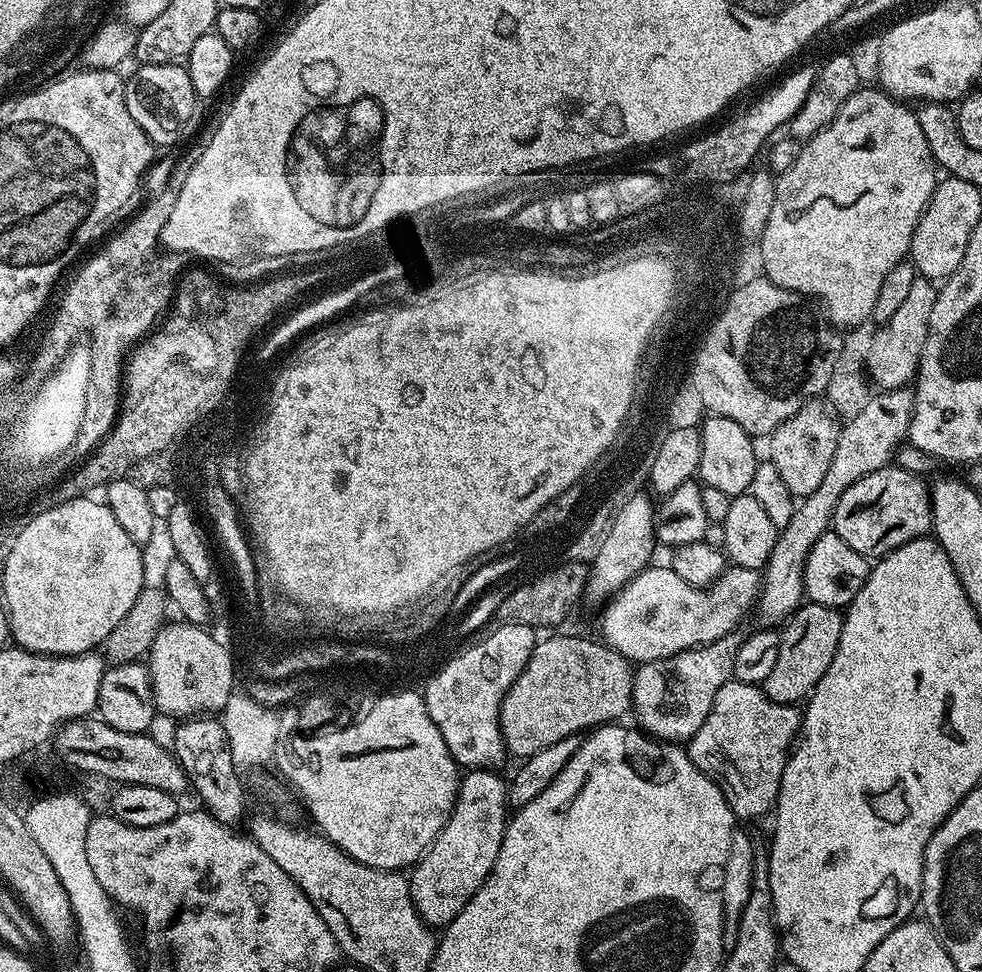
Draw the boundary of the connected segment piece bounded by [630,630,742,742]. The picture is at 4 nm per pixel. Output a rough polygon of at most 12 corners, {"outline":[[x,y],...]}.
{"outline":[[742,636],[646,662],[631,715],[687,742],[733,679]]}

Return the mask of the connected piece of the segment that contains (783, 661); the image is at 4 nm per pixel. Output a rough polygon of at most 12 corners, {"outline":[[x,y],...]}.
{"outline":[[801,603],[763,682],[779,704],[807,701],[830,670],[841,609]]}

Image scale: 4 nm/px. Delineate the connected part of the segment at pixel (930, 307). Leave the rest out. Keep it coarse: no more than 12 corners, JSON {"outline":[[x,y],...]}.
{"outline":[[918,278],[877,327],[866,372],[880,390],[920,371],[938,288]]}

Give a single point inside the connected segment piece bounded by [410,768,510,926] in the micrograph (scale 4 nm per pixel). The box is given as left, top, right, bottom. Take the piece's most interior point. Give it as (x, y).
(451, 871)

